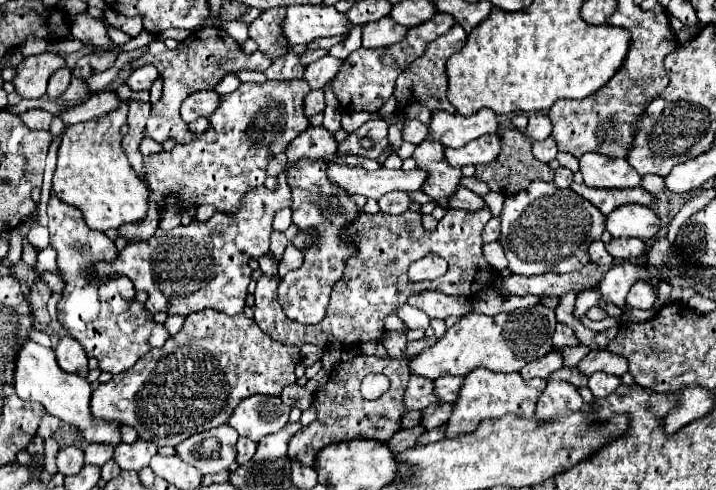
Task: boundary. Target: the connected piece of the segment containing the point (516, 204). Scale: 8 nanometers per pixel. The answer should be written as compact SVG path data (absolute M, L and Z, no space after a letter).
M532 181L526 189L520 193L508 195L504 199L504 207L500 211L500 239L510 273L516 275L544 275L544 273L570 273L576 269L582 269L588 263L588 245L604 233L604 221L606 217L590 203L584 201L580 195L572 193L570 189L560 189L554 183L544 181Z

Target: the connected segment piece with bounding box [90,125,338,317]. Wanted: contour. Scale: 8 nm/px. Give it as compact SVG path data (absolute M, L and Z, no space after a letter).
M310 125L292 145L288 145L286 155L290 155L286 168L277 177L278 188L274 190L260 187L256 193L248 193L248 201L244 201L244 213L236 213L236 217L214 217L208 223L192 221L188 227L174 227L170 231L158 229L148 241L134 243L130 241L118 257L110 263L96 263L90 269L90 275L96 279L118 279L128 277L134 283L134 289L142 289L148 293L146 309L154 315L164 311L168 315L188 317L190 313L202 309L218 309L228 315L242 313L246 305L246 293L252 269L248 267L250 257L260 257L270 247L270 231L274 213L282 207L292 207L292 195L288 189L286 170L302 157L322 159L326 155L336 153L336 139L326 127Z

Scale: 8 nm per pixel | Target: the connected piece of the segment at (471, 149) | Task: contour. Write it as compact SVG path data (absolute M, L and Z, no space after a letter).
M484 135L478 137L476 141L470 141L464 147L444 149L444 157L448 165L452 167L464 167L464 165L478 165L478 163L488 163L494 161L500 153L500 139L498 135Z

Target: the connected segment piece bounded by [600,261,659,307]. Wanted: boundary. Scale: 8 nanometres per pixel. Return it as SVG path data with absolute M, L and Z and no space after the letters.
M616 261L612 269L606 271L602 283L600 283L600 293L606 303L614 303L618 307L624 307L626 295L630 287L638 279L647 280L655 290L656 297L659 297L658 280L642 265L634 265L630 261Z

